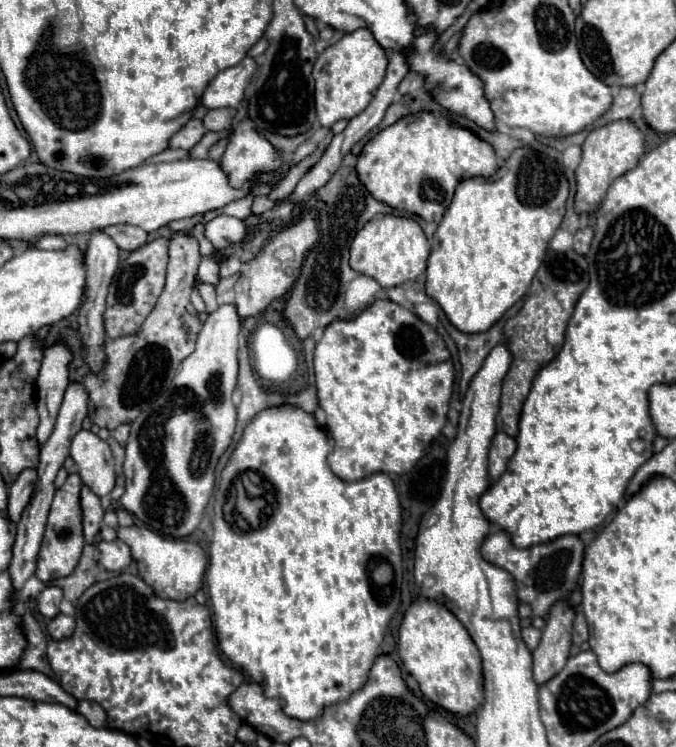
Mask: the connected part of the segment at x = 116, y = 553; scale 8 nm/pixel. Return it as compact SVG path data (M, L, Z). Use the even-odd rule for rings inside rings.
M99 541L97 549L101 551L99 565L107 571L123 571L131 563L131 551L123 541Z

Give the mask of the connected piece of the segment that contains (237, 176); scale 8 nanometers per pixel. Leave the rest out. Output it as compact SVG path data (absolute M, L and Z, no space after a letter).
M245 121L235 127L221 165L229 173L233 187L241 187L253 173L277 169L283 161L283 155L253 129L253 121Z

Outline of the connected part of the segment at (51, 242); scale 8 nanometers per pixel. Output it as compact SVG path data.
M43 235L35 241L37 249L65 249L65 239L59 235Z

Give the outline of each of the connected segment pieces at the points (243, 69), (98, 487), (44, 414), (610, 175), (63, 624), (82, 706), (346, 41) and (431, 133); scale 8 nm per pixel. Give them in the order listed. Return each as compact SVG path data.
M247 57L247 63L239 63L235 67L221 71L205 89L201 103L209 109L237 107L255 73L257 73L257 61L253 57Z
M81 431L73 437L71 457L79 469L83 485L97 497L105 497L115 487L115 461L111 449L91 431Z
M57 343L45 349L43 365L37 377L37 411L41 419L37 427L39 447L43 447L49 439L59 407L63 403L63 395L69 385L69 361L71 351L65 345Z
M615 121L615 123L609 123L605 127L591 131L583 143L583 159L575 171L575 183L577 183L575 211L593 213L603 201L609 185L617 177L631 171L639 163L643 151L645 151L643 133L631 121Z
M57 615L47 623L47 635L55 641L69 639L73 635L73 629L75 629L75 619L69 615Z
M79 701L79 703L77 703L77 711L79 711L93 727L105 727L105 725L107 725L105 711L103 711L101 705L97 705L95 701Z
M357 29L343 35L339 41L329 45L315 61L313 79L315 79L315 109L321 127L331 127L341 119L353 119L359 115L373 93L381 85L387 71L387 55L381 45L377 45L369 29Z
M417 113L403 117L397 125L383 129L363 147L357 173L369 193L389 207L419 215L423 221L439 223L453 199L455 187L463 179L491 177L497 171L497 157L489 143L473 135L469 129L439 119L433 113Z

